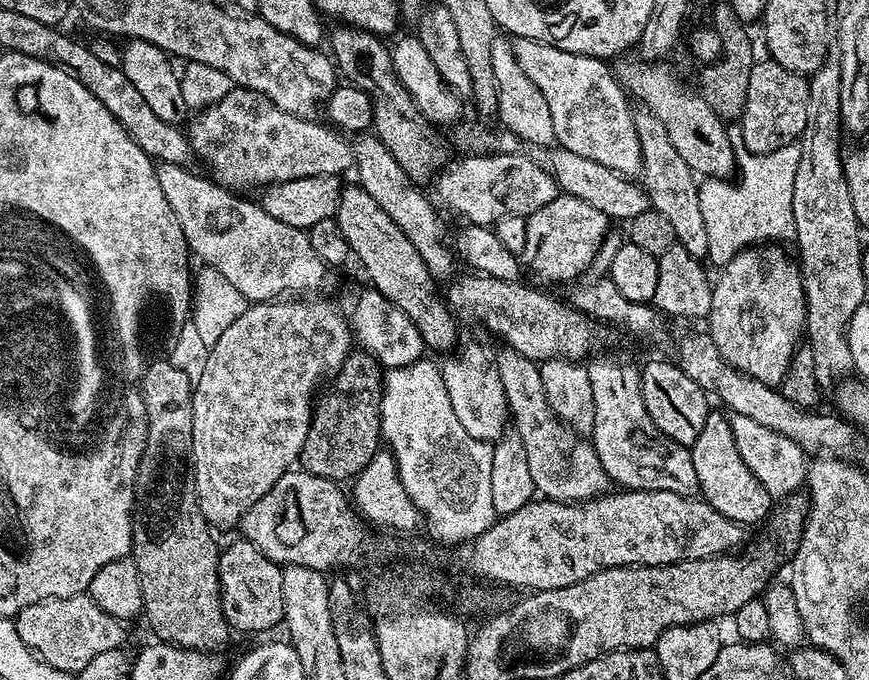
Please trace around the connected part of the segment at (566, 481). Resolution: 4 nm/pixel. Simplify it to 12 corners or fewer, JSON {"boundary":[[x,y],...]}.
{"boundary":[[494,356],[511,427],[545,500],[605,495],[591,443],[565,427],[540,364]]}

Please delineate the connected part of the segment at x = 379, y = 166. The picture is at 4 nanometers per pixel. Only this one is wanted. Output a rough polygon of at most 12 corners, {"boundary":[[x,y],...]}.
{"boundary":[[364,134],[354,173],[434,278],[451,277],[441,213],[387,146]]}

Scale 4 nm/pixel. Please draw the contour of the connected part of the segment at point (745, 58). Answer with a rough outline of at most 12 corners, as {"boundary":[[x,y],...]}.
{"boundary":[[712,12],[722,54],[698,91],[725,122],[739,121],[757,62],[745,21]]}

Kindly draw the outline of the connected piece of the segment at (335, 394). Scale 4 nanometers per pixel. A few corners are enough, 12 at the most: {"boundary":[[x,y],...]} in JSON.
{"boundary":[[349,355],[299,467],[351,481],[382,448],[382,369]]}

